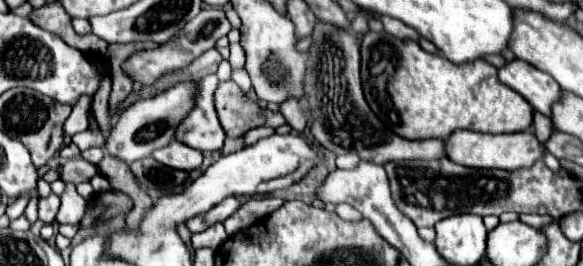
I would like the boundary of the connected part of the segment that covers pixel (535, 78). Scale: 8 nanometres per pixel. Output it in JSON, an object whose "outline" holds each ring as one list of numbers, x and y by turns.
{"outline":[[518,58,512,62,506,62,502,68,498,68,498,80,502,80,502,84,512,88,520,96,524,96,532,104,534,110,538,110,546,116,550,116,552,102,560,100,558,82,550,74,546,74]]}

